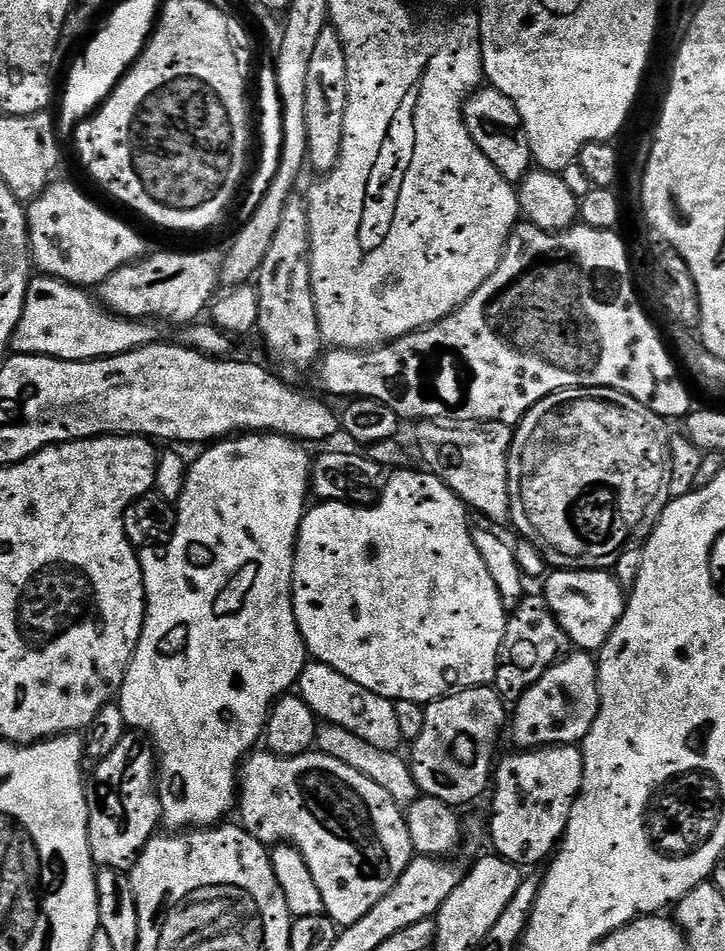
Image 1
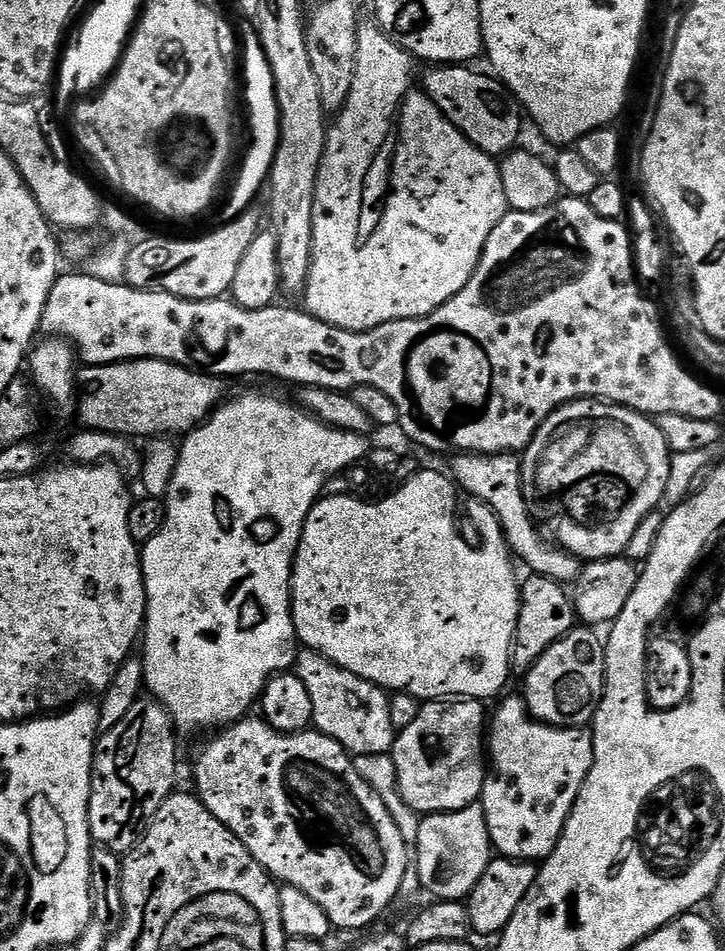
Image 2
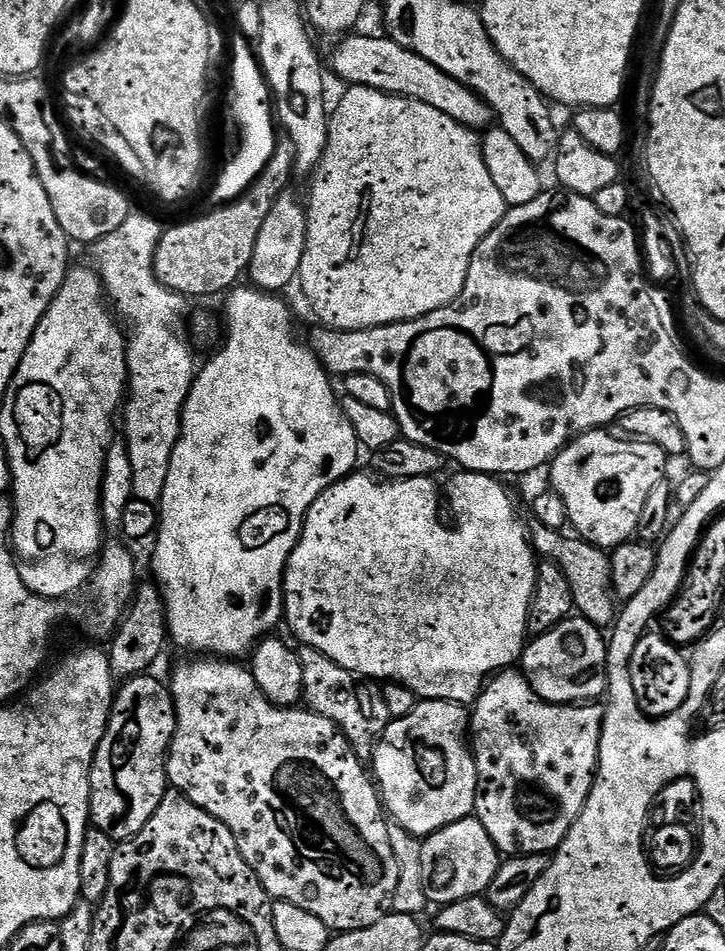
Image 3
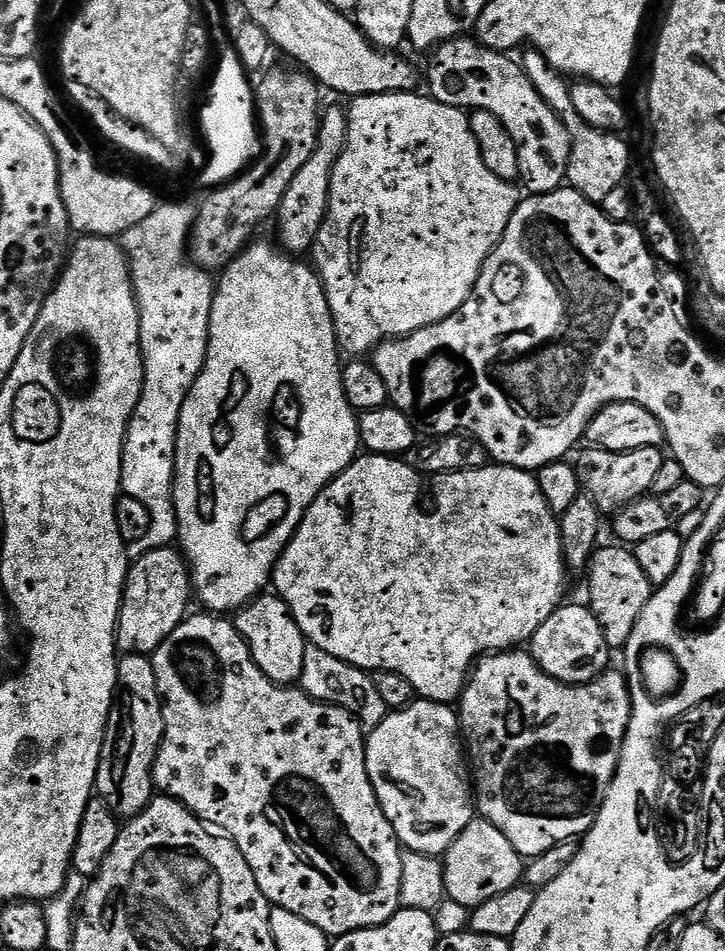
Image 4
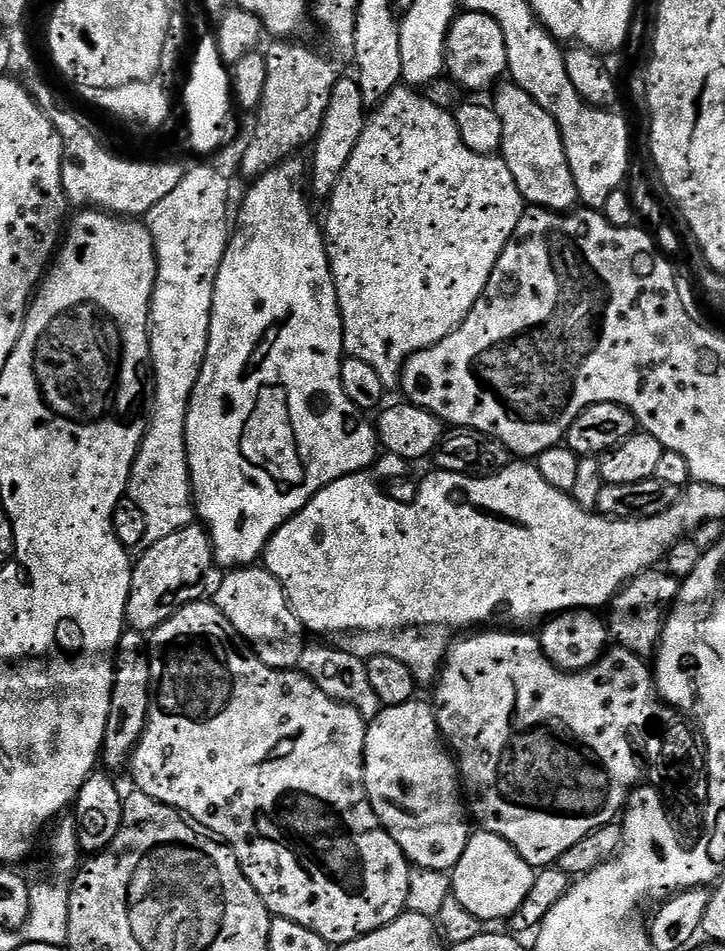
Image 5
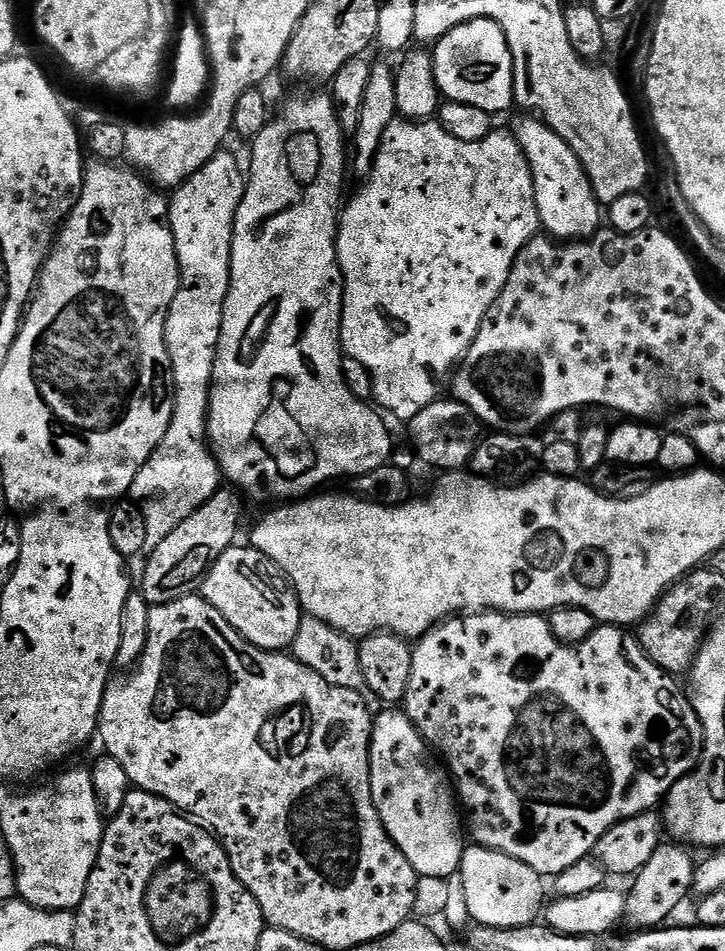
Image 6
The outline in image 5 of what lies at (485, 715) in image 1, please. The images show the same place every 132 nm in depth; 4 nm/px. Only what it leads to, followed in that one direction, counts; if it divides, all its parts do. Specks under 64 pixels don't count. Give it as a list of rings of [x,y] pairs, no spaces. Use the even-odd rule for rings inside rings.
[[[413,698],[402,706],[381,707],[380,713],[368,724],[364,743],[364,785],[380,825],[392,835],[394,842],[398,842],[409,861],[416,868],[451,873],[458,858],[462,858],[462,850],[466,850],[470,816],[462,810],[460,769],[440,734],[431,703],[419,704],[419,699]]]

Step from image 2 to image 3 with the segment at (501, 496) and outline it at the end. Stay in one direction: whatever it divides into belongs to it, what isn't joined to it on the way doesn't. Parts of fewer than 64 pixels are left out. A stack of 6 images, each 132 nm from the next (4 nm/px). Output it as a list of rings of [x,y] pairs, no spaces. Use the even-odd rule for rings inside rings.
[[[535,519],[527,525],[526,531],[533,553],[544,560],[556,561],[566,578],[570,578],[570,590],[576,603],[575,611],[596,628],[611,629],[618,615],[618,597],[612,579],[612,561],[609,553],[586,540],[550,530],[550,526],[542,526],[542,522]]]

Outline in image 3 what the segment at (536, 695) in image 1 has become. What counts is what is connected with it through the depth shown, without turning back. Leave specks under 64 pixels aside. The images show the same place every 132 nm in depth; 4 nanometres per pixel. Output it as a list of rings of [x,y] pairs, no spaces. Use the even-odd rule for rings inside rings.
[[[579,614],[573,615],[555,624],[549,632],[527,641],[522,671],[534,694],[551,704],[599,701],[608,690],[608,640],[589,620]]]

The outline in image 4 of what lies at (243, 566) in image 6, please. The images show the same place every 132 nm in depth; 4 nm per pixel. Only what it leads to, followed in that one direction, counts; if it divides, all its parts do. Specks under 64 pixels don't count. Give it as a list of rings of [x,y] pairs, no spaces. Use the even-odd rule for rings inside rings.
[[[272,594],[261,595],[235,613],[234,623],[242,639],[248,643],[253,662],[262,674],[266,674],[266,678],[285,686],[295,685],[299,681],[306,641],[304,632],[292,619],[283,600]]]

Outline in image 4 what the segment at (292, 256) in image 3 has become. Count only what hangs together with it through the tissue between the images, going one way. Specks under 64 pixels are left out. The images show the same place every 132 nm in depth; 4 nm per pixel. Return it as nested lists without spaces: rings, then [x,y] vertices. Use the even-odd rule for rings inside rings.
[[[325,107],[320,118],[320,129],[314,154],[310,154],[306,166],[302,166],[302,170],[298,170],[298,174],[294,174],[294,182],[290,182],[290,187],[286,189],[286,194],[280,203],[280,209],[276,211],[274,217],[275,223],[280,223],[278,244],[285,253],[304,254],[315,244],[316,235],[320,232],[322,222],[328,213],[330,178],[338,158],[344,152],[347,133],[347,111],[343,107]]]

